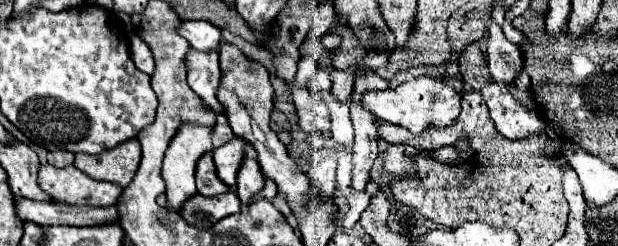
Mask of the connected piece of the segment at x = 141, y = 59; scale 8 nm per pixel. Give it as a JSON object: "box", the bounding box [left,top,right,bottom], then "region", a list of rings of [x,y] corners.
{"box":[130,34,154,74],"region":[[[136,34],[130,36],[130,56],[132,56],[132,60],[134,60],[134,64],[140,72],[144,72],[144,74],[154,72],[152,52],[148,50],[148,46]]]}

